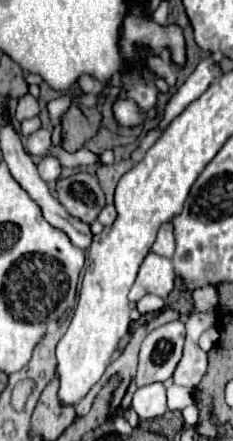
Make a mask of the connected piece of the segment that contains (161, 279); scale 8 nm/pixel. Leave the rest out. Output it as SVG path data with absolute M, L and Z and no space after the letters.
M150 252L138 272L138 278L130 290L130 302L138 302L146 294L156 294L166 298L174 288L174 268L172 262L164 256Z

